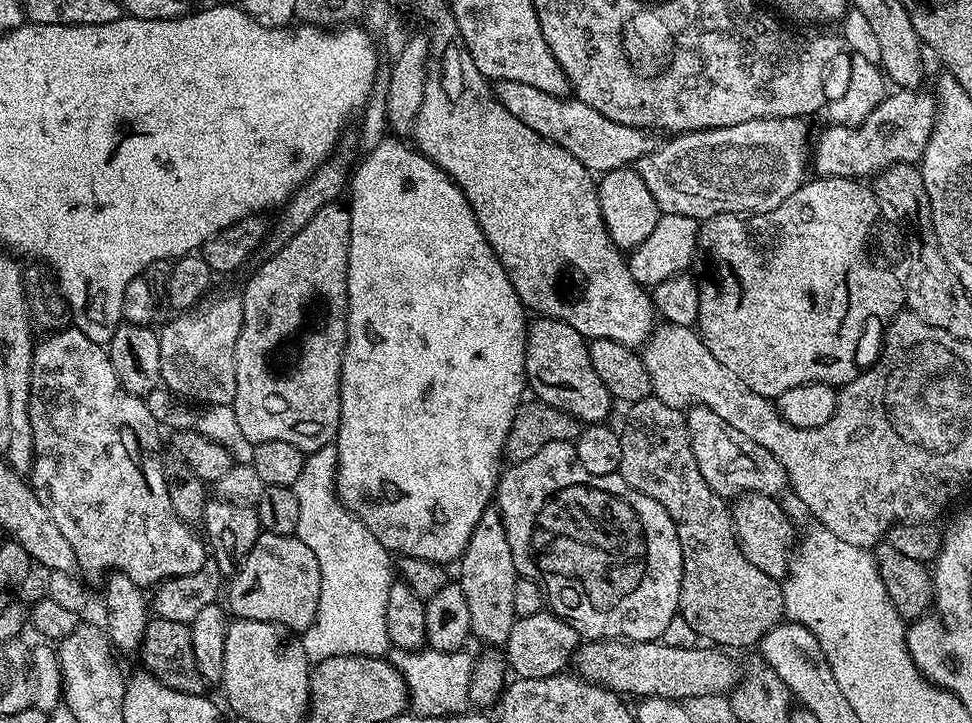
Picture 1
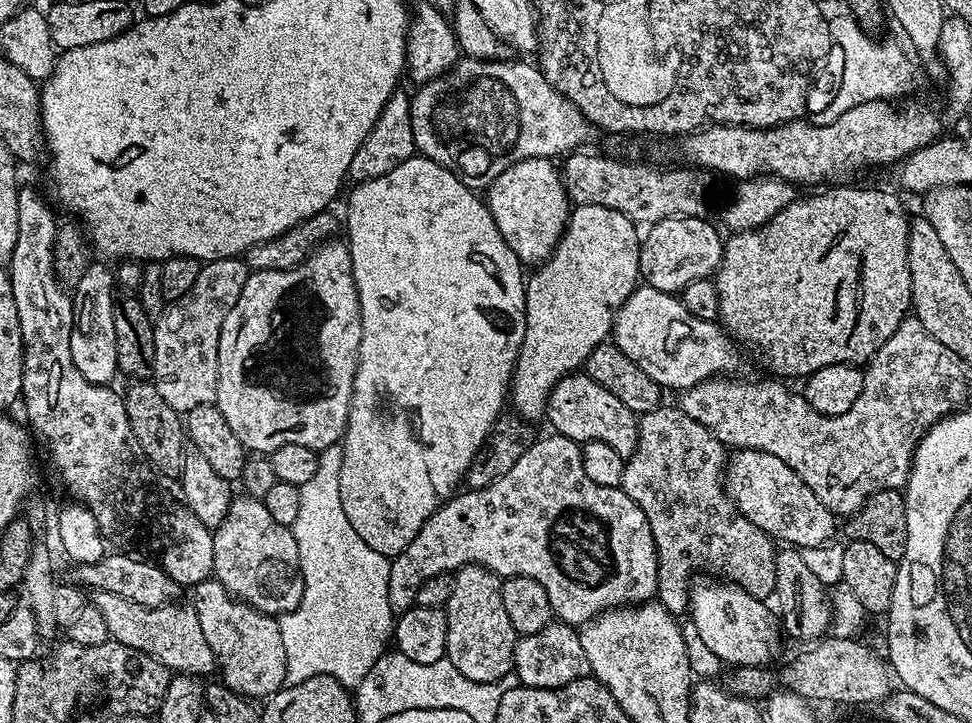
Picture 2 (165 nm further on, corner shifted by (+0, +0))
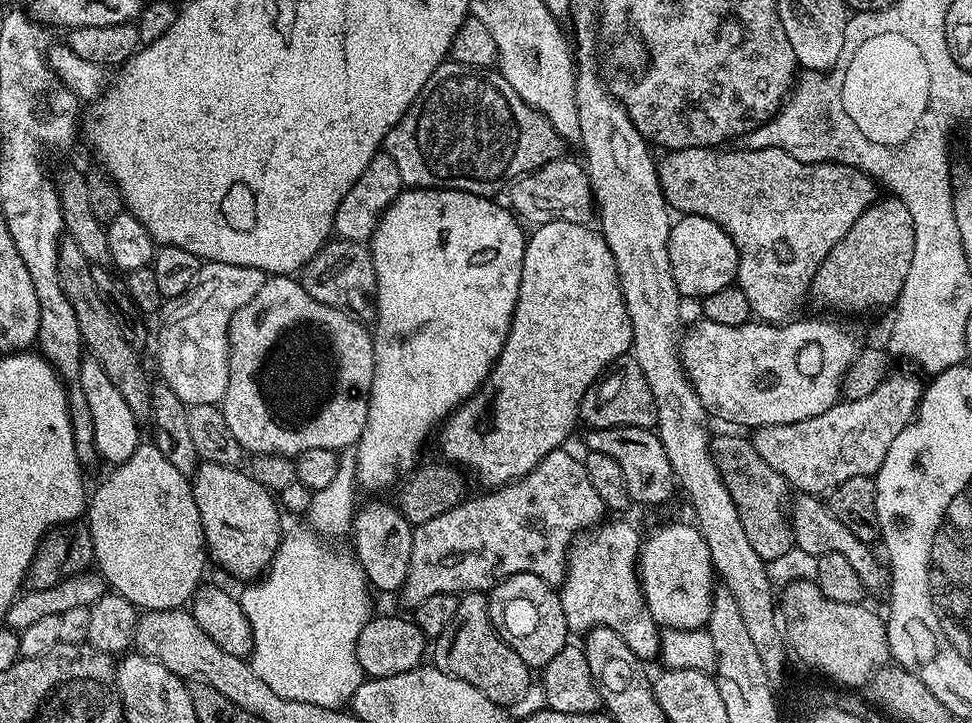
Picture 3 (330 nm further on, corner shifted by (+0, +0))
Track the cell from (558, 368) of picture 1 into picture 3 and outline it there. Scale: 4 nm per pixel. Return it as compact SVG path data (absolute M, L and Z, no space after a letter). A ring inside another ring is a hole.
M614 426L613 428L589 427L584 436L585 449L588 452L607 454L618 462L622 478L626 478L626 490L629 501L635 504L664 504L674 492L674 477L670 458L662 446L659 435L651 428L638 426Z

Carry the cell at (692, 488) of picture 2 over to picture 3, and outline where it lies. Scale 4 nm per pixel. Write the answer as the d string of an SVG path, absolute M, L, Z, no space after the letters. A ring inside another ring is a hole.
M713 435L710 443L718 474L726 490L730 490L730 498L734 498L734 506L742 518L742 526L746 526L746 538L750 538L750 546L754 546L755 552L765 562L782 559L794 548L792 522L789 513L785 511L790 500L788 481L782 474L778 474L778 470L774 470L774 466L770 466L770 462L762 458L762 454L758 454L747 435Z

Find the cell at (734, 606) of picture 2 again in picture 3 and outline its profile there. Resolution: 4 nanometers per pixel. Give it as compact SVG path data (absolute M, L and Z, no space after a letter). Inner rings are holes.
M695 523L664 524L643 537L638 561L640 588L650 614L661 629L703 629L712 609L714 569L706 538Z

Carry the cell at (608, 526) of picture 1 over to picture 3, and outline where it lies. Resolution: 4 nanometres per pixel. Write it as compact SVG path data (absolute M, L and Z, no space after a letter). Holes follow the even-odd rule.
M565 450L546 454L534 470L530 470L521 480L512 480L500 488L485 491L484 496L465 499L463 504L430 518L430 522L415 525L412 533L410 566L406 570L406 582L399 590L399 599L408 603L409 609L416 608L418 602L439 592L487 593L498 580L514 574L538 574L542 582L553 586L564 583L568 550L572 541L581 532L596 527L605 519L606 509L602 498L594 491L594 485L584 469L583 459L571 456Z

